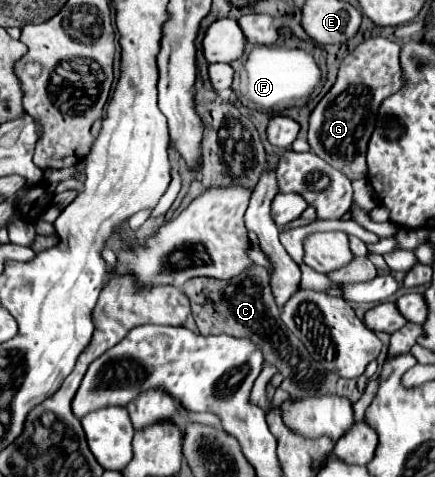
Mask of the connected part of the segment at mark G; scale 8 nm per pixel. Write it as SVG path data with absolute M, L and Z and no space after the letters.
M371 37L359 43L343 61L337 73L337 81L331 91L319 101L309 119L309 145L331 167L347 175L349 179L361 179L367 175L365 153L371 133L375 129L375 113L383 99L391 97L405 85L405 77L399 61L401 45L385 39Z

